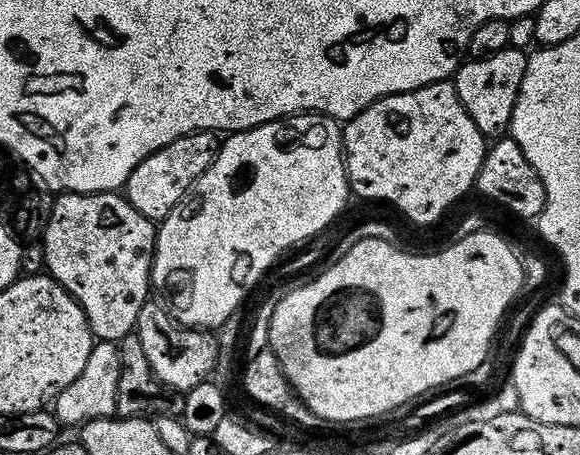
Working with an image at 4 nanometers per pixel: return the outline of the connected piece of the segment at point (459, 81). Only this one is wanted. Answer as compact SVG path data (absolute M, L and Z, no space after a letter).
M508 46L497 50L497 54L464 59L455 71L453 83L457 98L461 98L461 106L465 106L484 138L495 138L508 131L513 106L521 90L521 78L525 78L527 58L524 49Z

